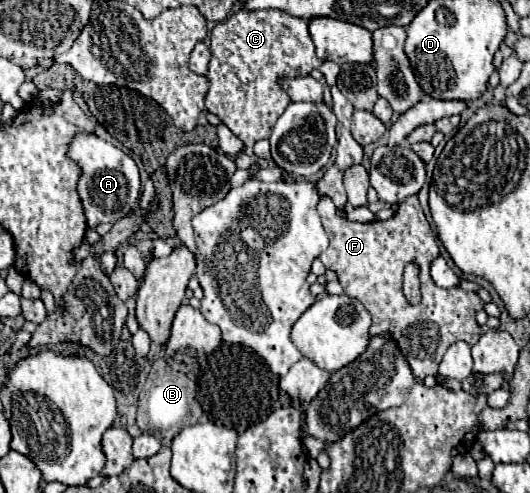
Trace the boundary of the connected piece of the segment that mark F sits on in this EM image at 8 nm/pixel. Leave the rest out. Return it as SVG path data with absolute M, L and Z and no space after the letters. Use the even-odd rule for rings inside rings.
M417 196L403 200L393 220L371 224L351 222L339 216L337 208L327 200L319 202L319 216L331 240L329 248L319 256L319 260L327 268L337 272L339 282L345 288L345 294L363 302L363 306L371 312L371 336L385 334L385 330L391 330L415 378L423 380L425 376L435 376L443 354L453 342L465 340L473 346L479 340L481 330L475 324L475 314L481 308L481 302L475 296L475 292L465 292L459 288L447 290L431 282L429 264L435 256L439 256L439 248L436 236L419 206ZM409 262L417 262L421 272L423 300L419 306L411 306L401 292L403 270Z

